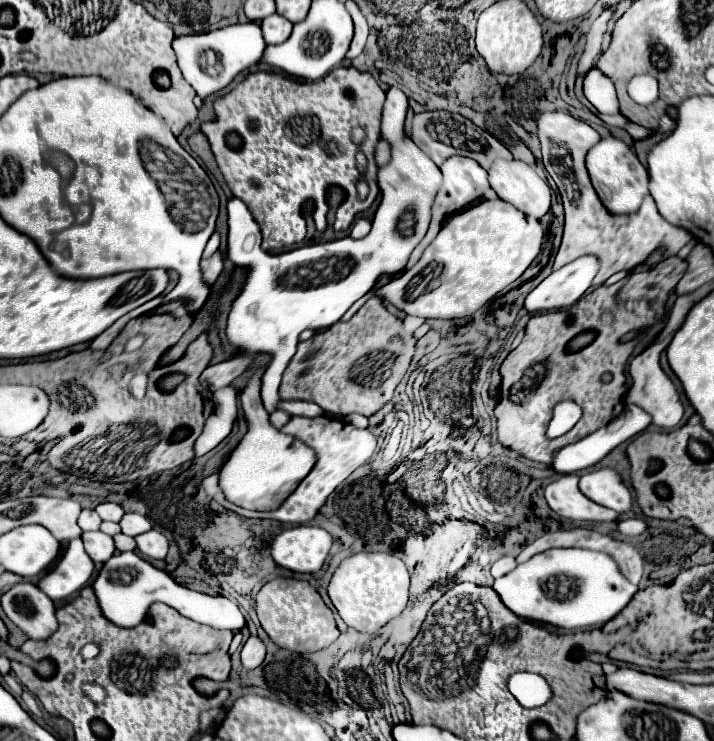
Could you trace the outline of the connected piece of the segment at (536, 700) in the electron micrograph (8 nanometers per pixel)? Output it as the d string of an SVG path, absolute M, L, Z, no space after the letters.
M518 672L509 677L507 686L518 702L529 709L544 705L552 697L549 684L534 673Z

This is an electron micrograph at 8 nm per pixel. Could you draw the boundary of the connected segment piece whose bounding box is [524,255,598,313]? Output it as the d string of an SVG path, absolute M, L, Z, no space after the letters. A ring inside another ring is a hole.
M584 255L564 265L562 269L550 273L530 295L524 307L534 311L570 309L592 285L598 273L598 259L594 255Z

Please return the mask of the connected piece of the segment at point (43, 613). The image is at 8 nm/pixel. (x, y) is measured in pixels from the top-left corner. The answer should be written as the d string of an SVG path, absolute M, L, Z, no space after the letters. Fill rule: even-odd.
M18 583L2 595L6 617L32 641L42 641L58 629L54 603L32 583Z

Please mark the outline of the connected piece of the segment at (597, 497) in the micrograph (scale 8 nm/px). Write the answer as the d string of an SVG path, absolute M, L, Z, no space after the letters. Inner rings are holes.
M598 469L582 475L580 491L594 503L614 511L628 511L632 505L632 491L622 483L614 469Z

